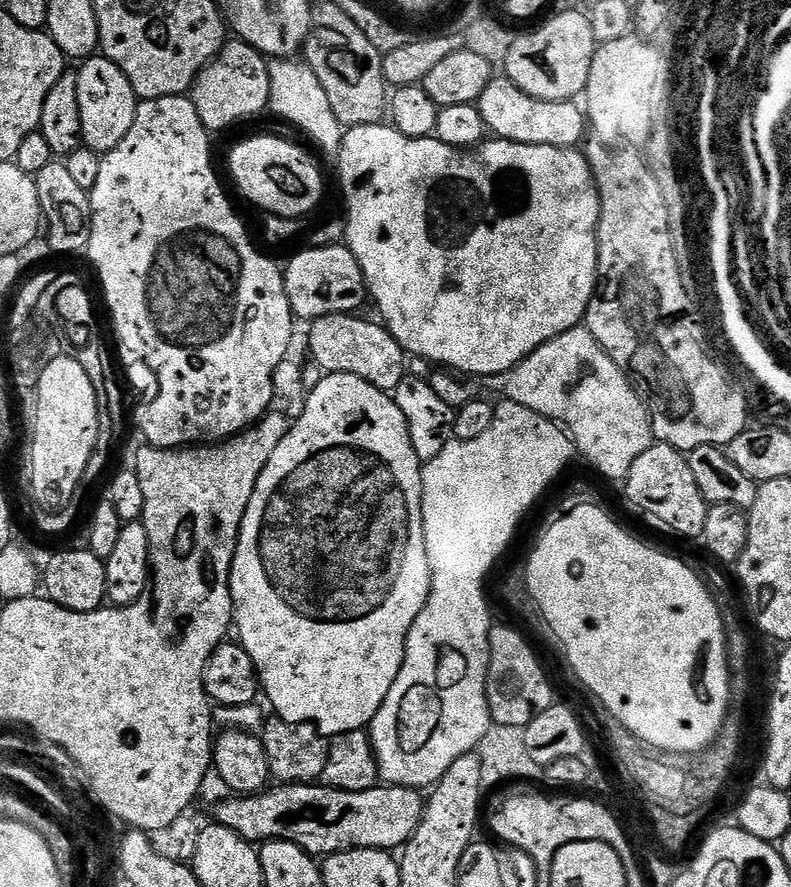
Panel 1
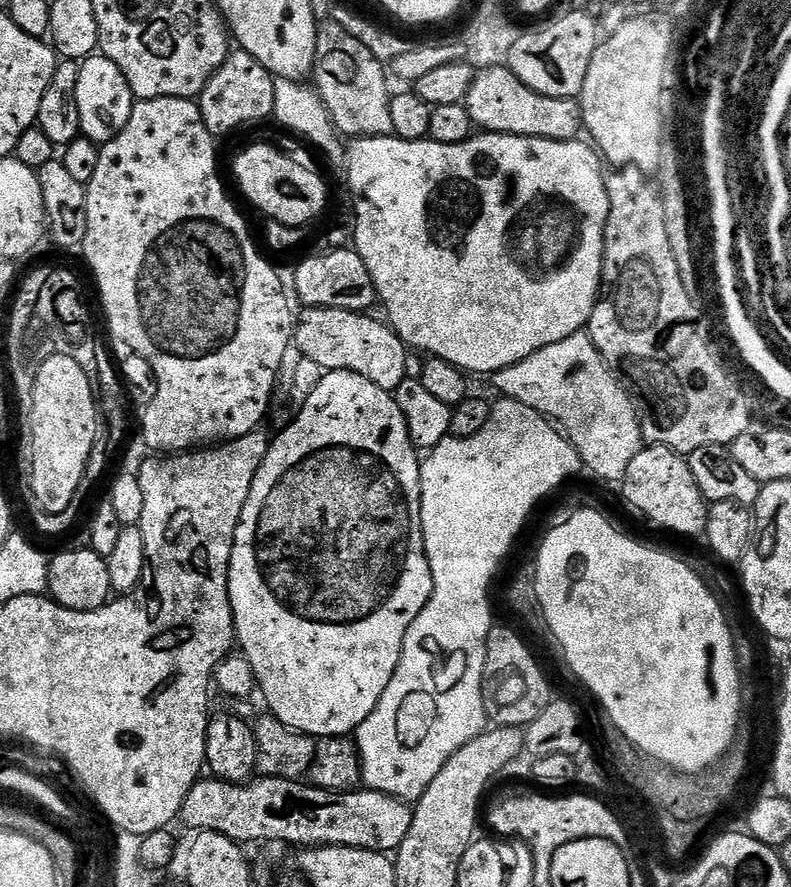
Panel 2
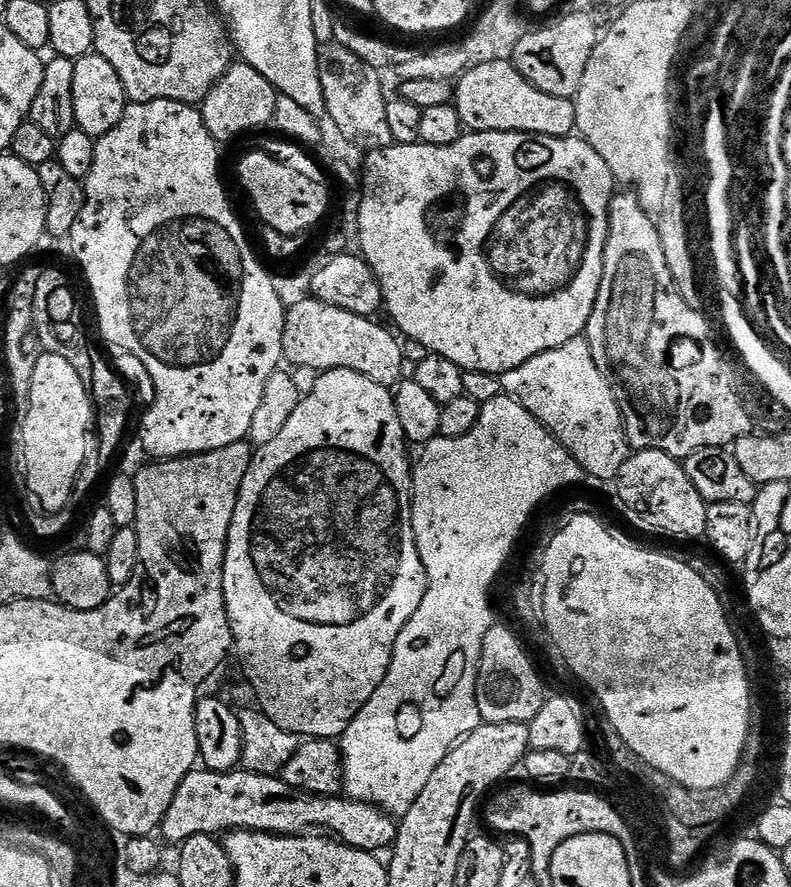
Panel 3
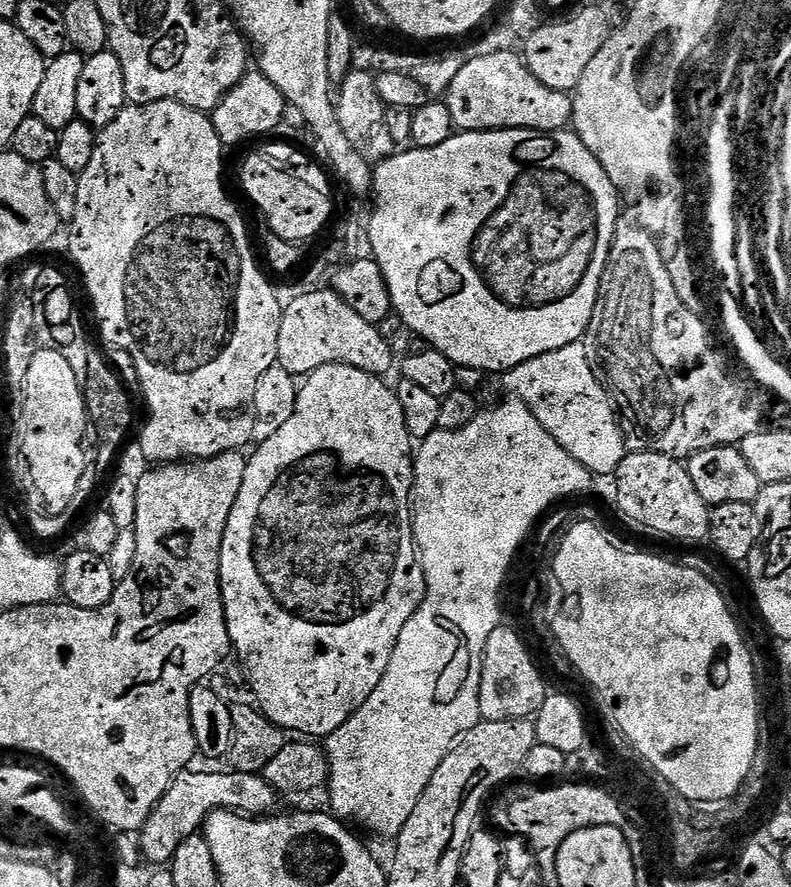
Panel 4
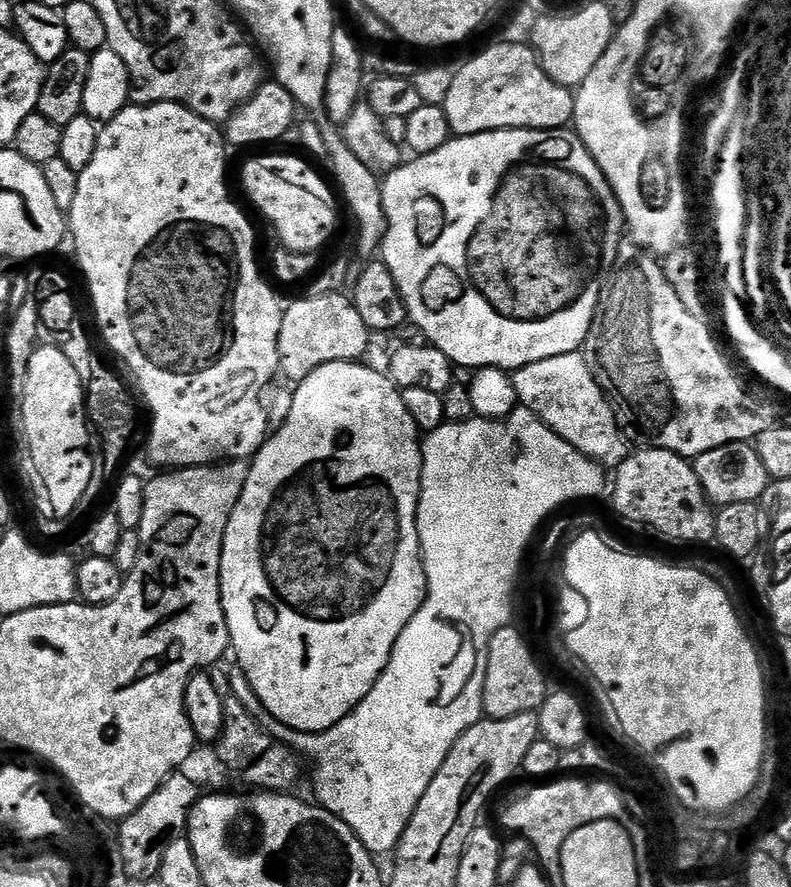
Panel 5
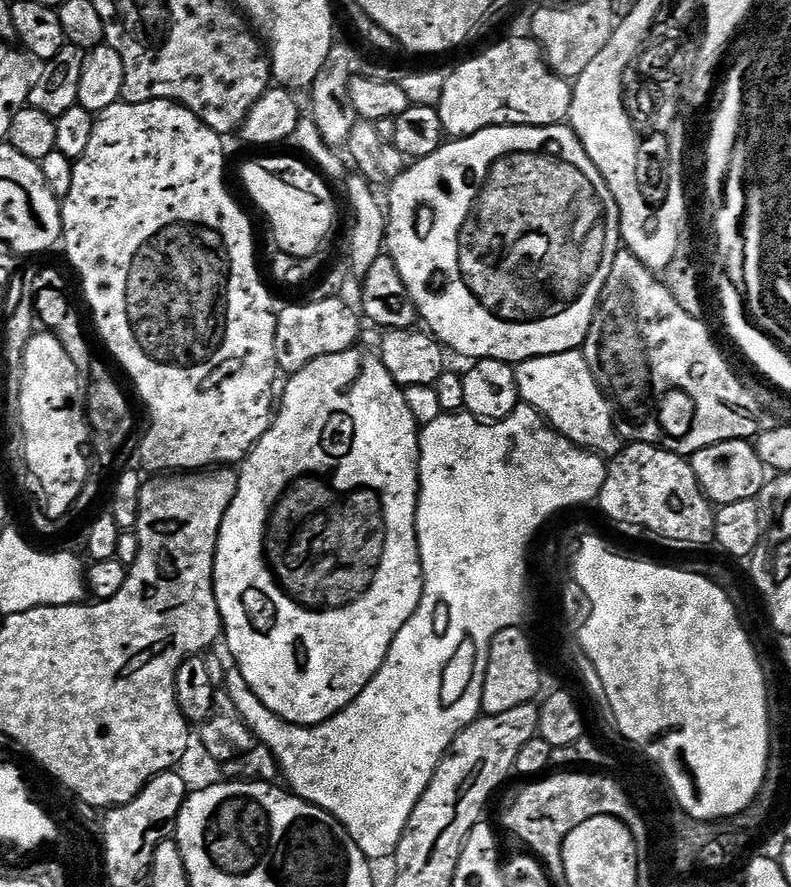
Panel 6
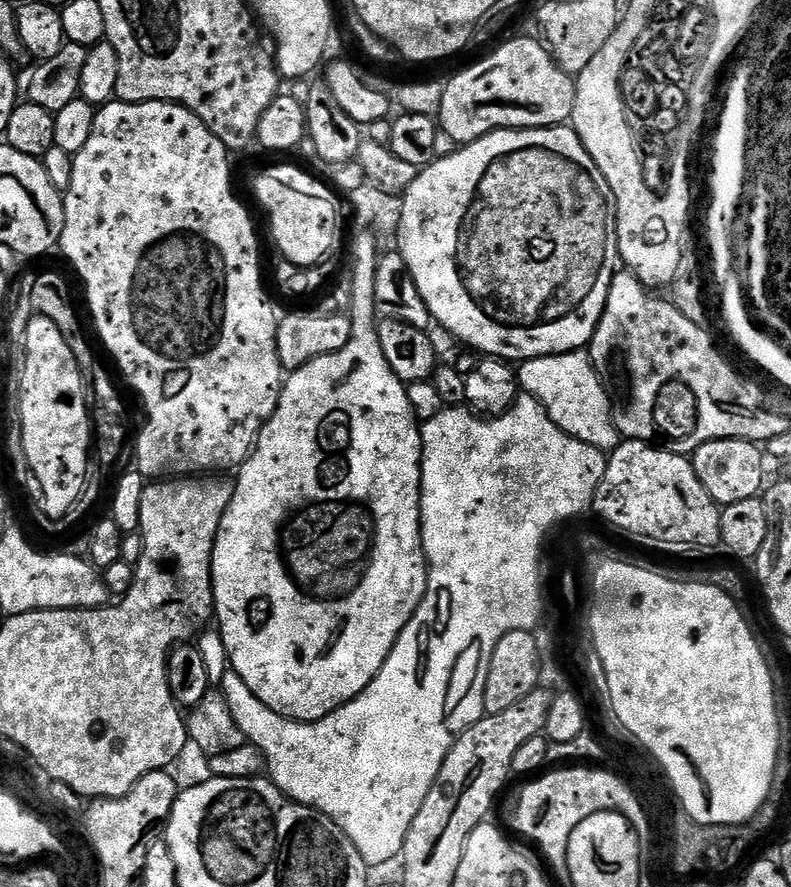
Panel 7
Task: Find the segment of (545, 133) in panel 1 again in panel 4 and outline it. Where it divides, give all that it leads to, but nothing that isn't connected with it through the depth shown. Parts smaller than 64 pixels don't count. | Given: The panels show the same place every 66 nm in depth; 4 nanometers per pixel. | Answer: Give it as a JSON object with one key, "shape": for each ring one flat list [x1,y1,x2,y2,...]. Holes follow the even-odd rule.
{"shape":[[519,51,473,55,450,82,446,103,450,118,462,132,486,132,501,128,529,128,535,132,558,132,572,123,573,97,550,90,528,69]]}

